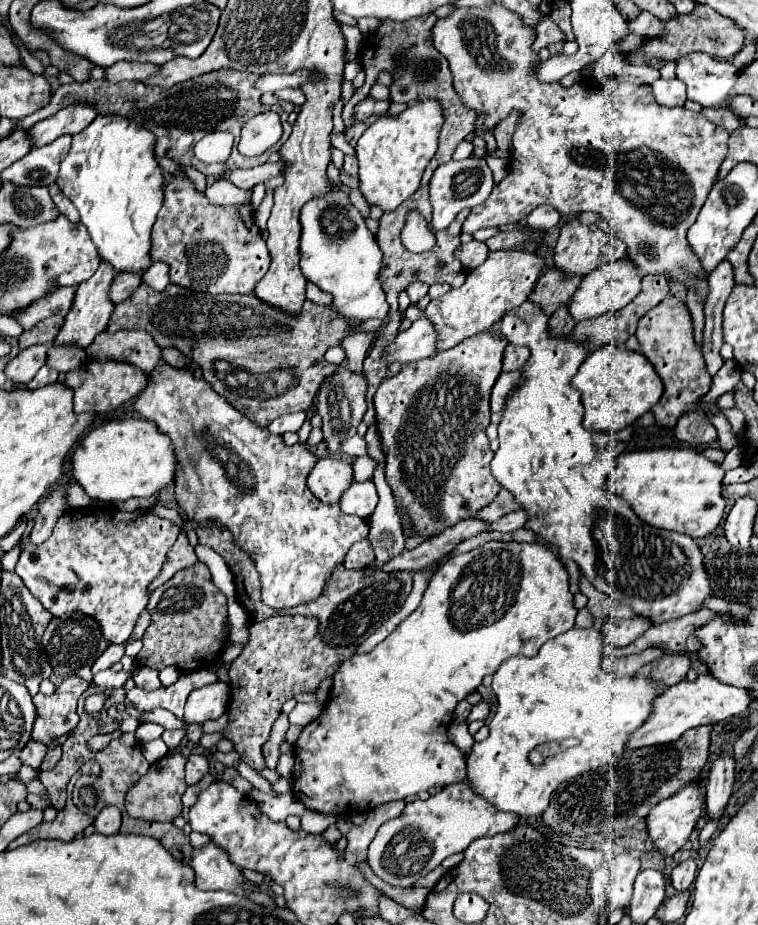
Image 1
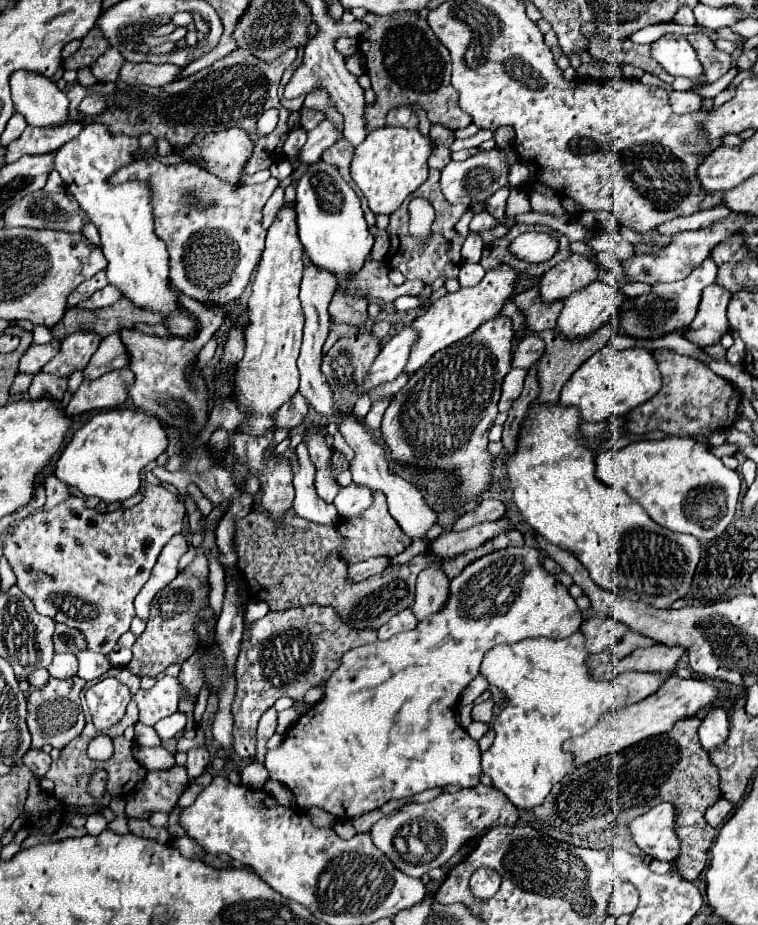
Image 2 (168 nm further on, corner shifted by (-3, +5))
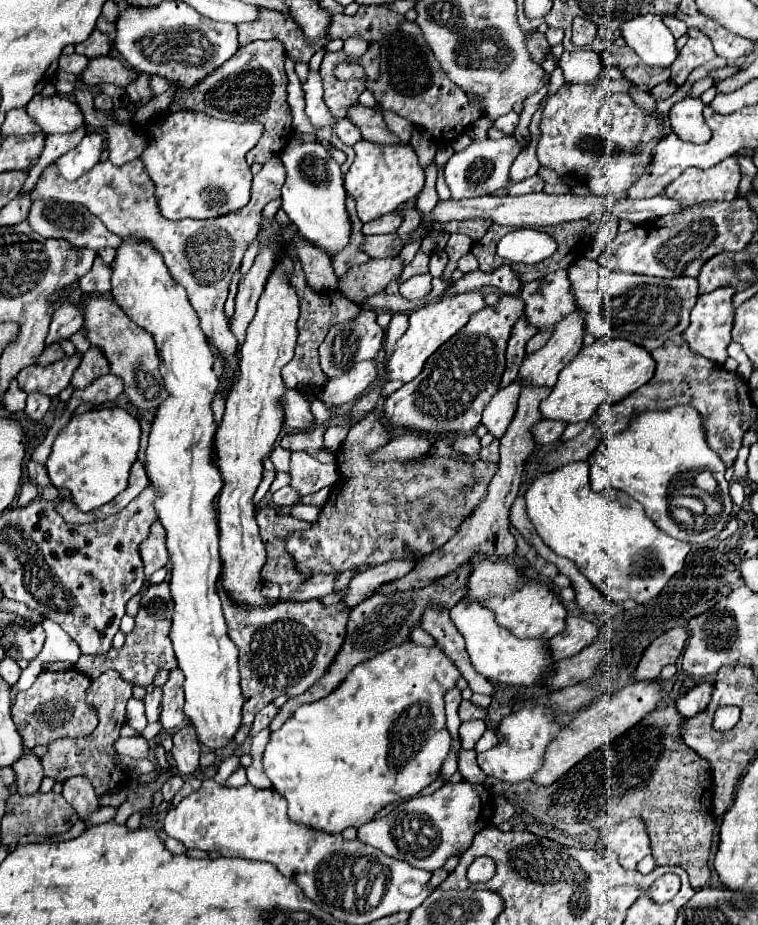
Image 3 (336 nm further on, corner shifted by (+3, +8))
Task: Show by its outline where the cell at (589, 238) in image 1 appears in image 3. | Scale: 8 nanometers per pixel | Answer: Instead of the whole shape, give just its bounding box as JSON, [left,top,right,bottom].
[522,269,576,327]

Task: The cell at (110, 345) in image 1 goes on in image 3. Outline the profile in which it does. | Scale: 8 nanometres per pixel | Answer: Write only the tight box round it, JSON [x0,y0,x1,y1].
[72,347,110,389]

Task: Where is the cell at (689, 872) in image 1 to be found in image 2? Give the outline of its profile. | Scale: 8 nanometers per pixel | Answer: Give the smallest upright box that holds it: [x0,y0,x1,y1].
[534,716,720,880]

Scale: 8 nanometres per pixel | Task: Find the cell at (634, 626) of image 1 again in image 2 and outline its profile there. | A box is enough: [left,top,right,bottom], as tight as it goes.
[580,618,628,654]

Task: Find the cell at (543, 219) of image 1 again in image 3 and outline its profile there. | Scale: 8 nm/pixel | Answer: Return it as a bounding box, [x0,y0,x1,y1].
[444,135,545,199]

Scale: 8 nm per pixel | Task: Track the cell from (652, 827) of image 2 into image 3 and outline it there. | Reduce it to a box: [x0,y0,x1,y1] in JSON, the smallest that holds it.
[602,817,652,869]

